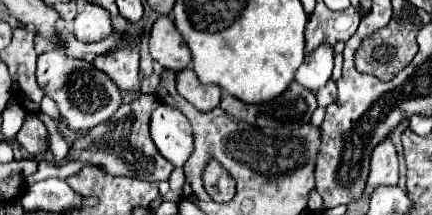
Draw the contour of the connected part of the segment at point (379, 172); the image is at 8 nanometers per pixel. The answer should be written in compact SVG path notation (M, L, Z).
M391 137L381 141L371 153L371 171L369 171L369 185L397 185L397 153Z

